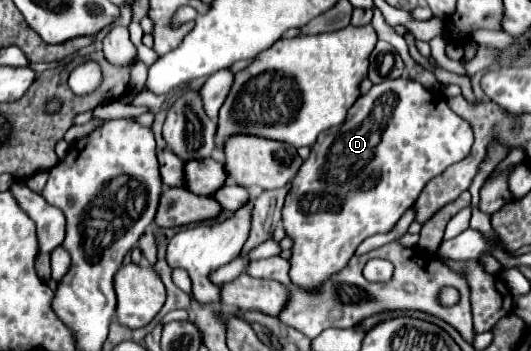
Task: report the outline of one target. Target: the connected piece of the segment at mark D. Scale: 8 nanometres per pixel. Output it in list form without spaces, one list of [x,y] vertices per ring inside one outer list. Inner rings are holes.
[[[405,76],[375,84],[351,106],[343,126],[319,134],[309,158],[291,182],[283,206],[283,228],[295,242],[289,272],[293,284],[301,290],[321,290],[329,278],[347,266],[365,238],[389,232],[403,212],[417,202],[423,186],[431,178],[439,176],[447,166],[461,162],[469,154],[471,142],[471,126],[449,110],[445,96],[439,90],[425,90],[419,82]]]

